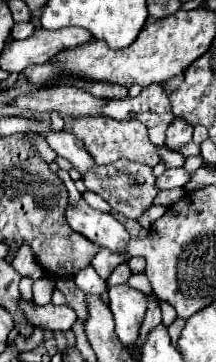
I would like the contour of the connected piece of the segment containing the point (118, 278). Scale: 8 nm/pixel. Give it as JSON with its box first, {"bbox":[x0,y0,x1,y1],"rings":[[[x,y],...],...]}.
{"bbox":[106,264,130,288],"rings":[[[120,264],[120,266],[116,266],[114,272],[106,278],[106,286],[108,286],[108,288],[114,288],[114,286],[118,286],[118,284],[124,284],[124,282],[128,280],[128,276],[130,276],[128,264]]]}

